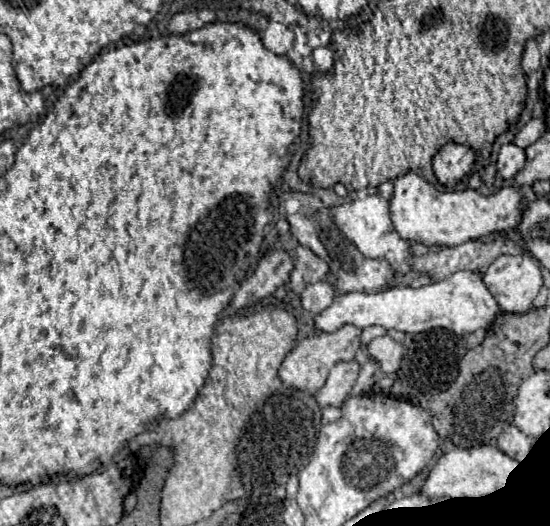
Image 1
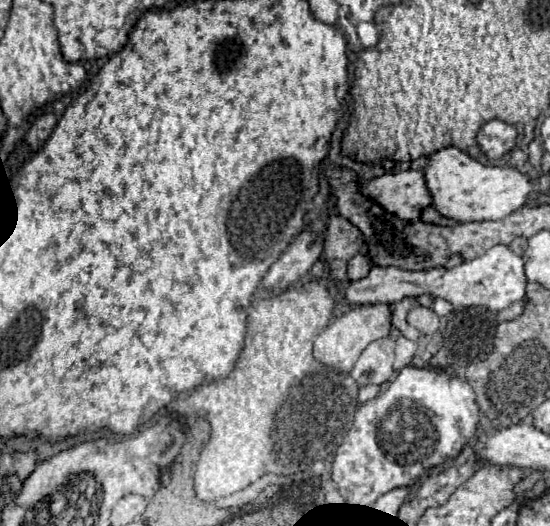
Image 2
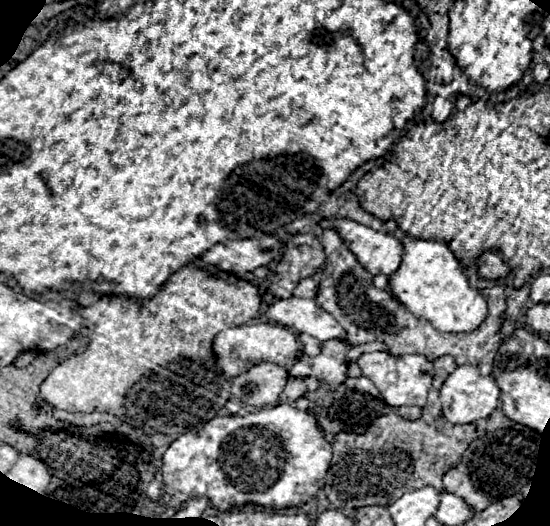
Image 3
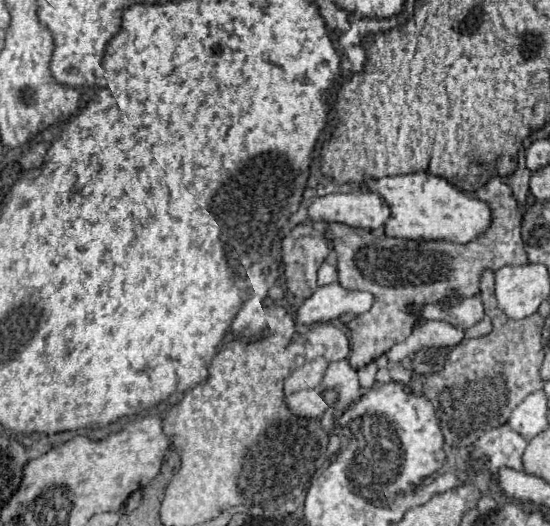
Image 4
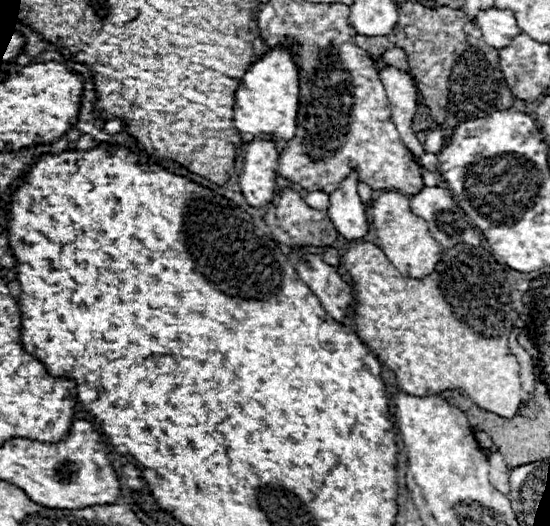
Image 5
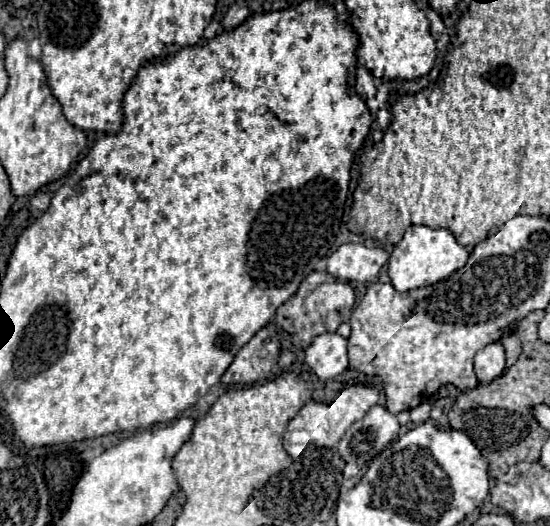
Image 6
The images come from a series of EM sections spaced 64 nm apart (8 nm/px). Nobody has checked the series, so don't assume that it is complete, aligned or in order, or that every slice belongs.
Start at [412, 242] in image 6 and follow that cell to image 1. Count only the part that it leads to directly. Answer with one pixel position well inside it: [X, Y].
[420, 214]

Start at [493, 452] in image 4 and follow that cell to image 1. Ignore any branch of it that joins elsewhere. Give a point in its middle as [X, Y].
[514, 442]

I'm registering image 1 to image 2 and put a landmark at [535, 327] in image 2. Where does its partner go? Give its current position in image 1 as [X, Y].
[495, 353]

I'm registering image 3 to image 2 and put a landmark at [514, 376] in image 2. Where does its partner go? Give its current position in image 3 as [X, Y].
[372, 470]

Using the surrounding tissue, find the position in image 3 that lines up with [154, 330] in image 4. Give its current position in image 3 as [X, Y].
[127, 222]

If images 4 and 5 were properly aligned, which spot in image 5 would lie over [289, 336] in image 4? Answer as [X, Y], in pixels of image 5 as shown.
[374, 246]

